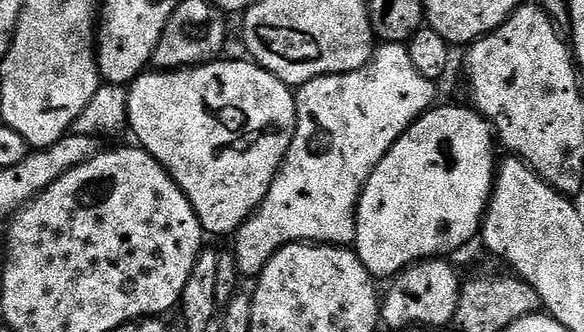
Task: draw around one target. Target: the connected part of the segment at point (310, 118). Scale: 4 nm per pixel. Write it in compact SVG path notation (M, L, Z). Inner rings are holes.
M404 42L378 45L372 60L355 72L328 74L296 87L297 131L291 140L291 148L281 162L267 196L238 228L237 243L231 246L239 274L246 279L256 279L275 252L294 242L352 247L357 240L357 201L361 198L361 189L399 136L403 136L409 125L425 111L433 109L438 101L437 89L438 83L427 80L427 76L420 74L415 64L411 64L409 47Z

